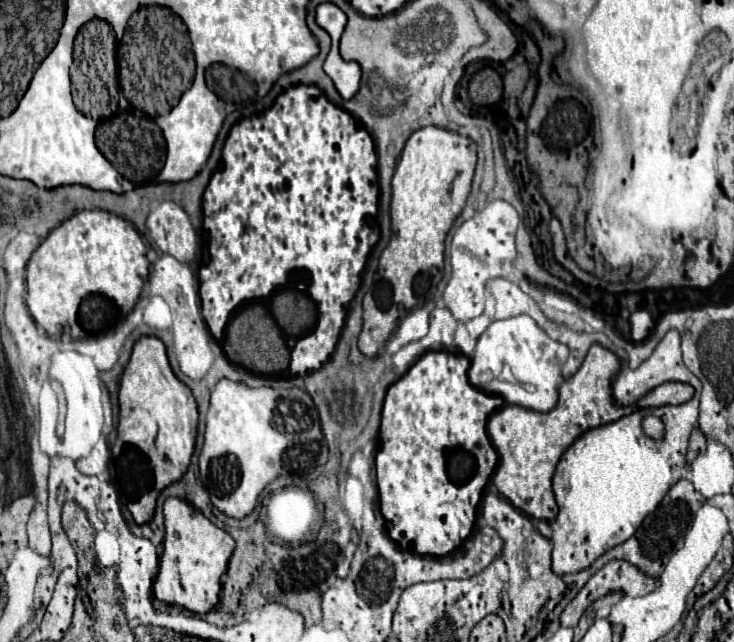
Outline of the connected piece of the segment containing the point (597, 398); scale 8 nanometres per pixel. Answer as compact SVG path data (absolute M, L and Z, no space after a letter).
M592 345L576 375L560 385L560 401L548 413L528 411L518 405L504 405L488 423L488 435L498 451L498 467L492 477L496 489L520 511L532 519L554 521L558 507L552 493L552 475L560 455L588 429L618 421L636 407L616 407L612 401L612 377L620 371L620 361L614 353L600 345Z

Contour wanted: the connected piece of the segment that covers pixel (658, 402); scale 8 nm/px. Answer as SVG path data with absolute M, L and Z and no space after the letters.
M662 383L660 387L656 387L654 391L650 391L646 397L642 397L638 401L638 409L646 409L646 407L662 407L662 405L680 405L690 401L694 395L694 389L686 383Z

